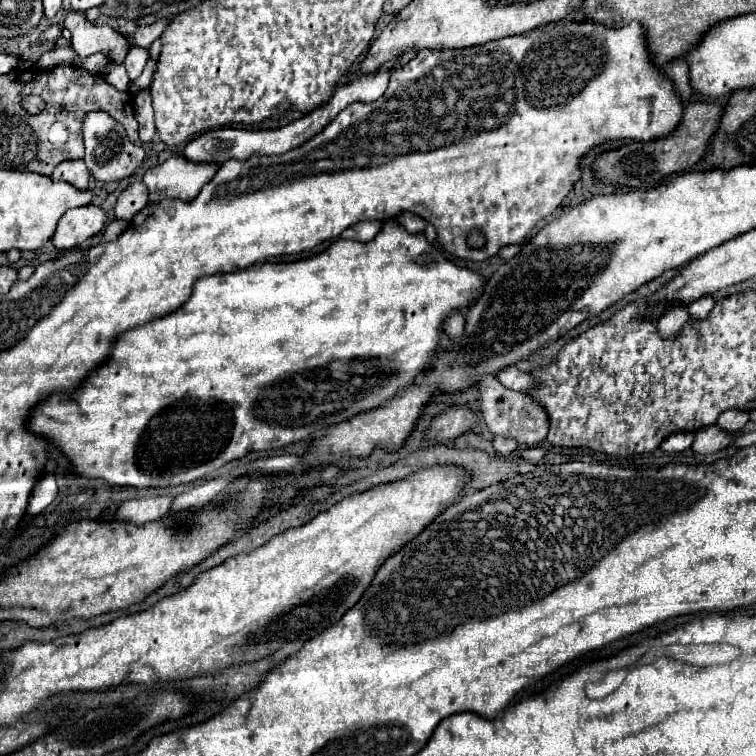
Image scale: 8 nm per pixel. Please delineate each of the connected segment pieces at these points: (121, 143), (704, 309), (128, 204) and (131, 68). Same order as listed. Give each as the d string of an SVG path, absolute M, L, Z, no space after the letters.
M90 111L82 121L82 135L84 135L84 163L94 179L112 183L130 177L144 161L144 149L140 145L134 145L124 131L124 125L120 125L114 117L110 117L106 111Z
M706 293L706 295L698 297L698 299L694 299L694 301L688 305L688 311L690 311L690 315L692 315L692 317L702 317L702 319L704 319L704 315L708 315L708 311L710 311L712 303L714 303L712 295L708 295L708 293Z
M144 183L128 185L120 194L114 207L116 219L132 221L136 213L148 203L148 189L144 189Z
M132 47L132 49L130 49L130 53L128 53L126 61L124 61L124 67L126 67L128 77L130 77L132 81L140 77L140 73L142 73L146 61L148 61L146 49L142 49L142 47Z

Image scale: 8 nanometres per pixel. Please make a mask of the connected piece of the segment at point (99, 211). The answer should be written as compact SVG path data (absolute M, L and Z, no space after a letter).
M84 205L70 209L58 223L52 243L60 251L78 247L86 239L98 235L106 225L106 211L98 205Z

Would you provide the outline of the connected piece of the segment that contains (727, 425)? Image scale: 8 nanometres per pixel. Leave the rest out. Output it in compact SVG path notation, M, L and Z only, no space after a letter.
M727 410L720 413L718 425L726 431L740 431L748 423L748 413L742 413L740 410Z

